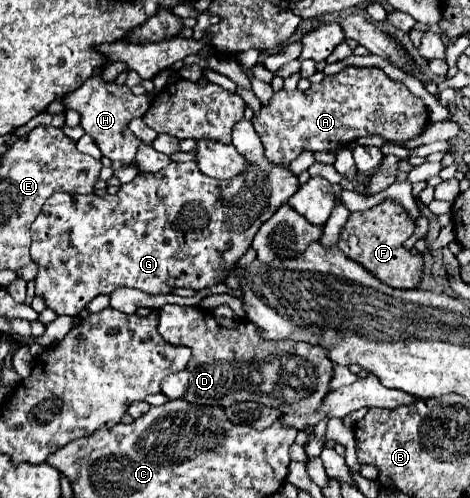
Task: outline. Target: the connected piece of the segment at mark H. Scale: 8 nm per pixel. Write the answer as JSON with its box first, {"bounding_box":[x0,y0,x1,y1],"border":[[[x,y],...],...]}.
{"bounding_box":[62,71,150,163],"border":[[[100,71],[94,77],[90,77],[78,91],[66,95],[62,99],[62,103],[68,109],[74,109],[82,115],[84,131],[96,141],[96,145],[100,147],[104,157],[108,157],[110,161],[120,161],[120,163],[132,163],[134,161],[134,155],[138,151],[140,141],[128,129],[128,123],[134,117],[142,117],[148,111],[148,107],[150,107],[150,97],[148,95],[136,97],[126,85],[104,83],[102,81],[102,71]]]}

